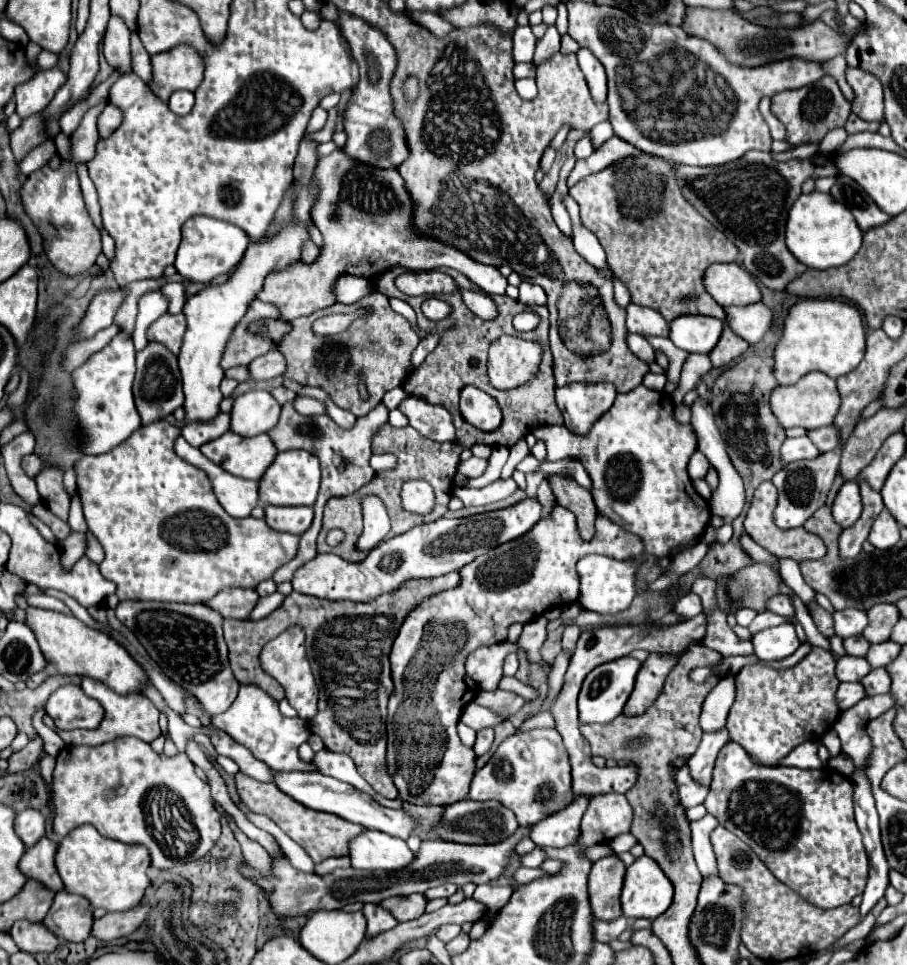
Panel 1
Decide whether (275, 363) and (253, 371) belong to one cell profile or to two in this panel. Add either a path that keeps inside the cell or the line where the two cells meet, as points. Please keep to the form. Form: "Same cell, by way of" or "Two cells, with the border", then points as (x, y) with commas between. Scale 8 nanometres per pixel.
Same cell, by way of (264, 371)

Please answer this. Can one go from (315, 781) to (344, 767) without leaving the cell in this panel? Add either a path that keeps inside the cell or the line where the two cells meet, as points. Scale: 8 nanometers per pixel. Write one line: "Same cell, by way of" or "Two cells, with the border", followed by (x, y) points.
Two cells, with the border (317, 770), (324, 775), (338, 779), (338, 781), (354, 785), (360, 791), (368, 793), (372, 799), (375, 799), (383, 806)

